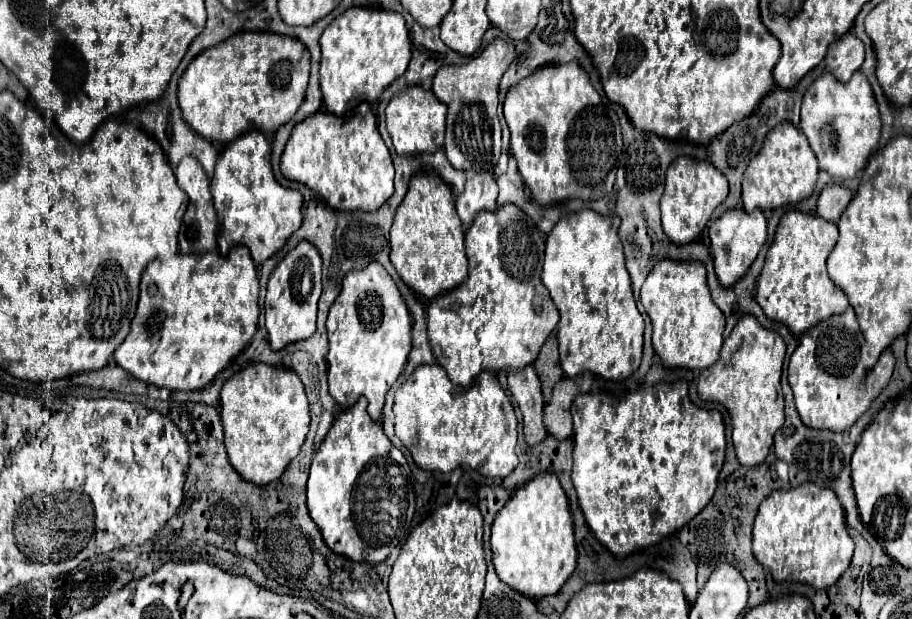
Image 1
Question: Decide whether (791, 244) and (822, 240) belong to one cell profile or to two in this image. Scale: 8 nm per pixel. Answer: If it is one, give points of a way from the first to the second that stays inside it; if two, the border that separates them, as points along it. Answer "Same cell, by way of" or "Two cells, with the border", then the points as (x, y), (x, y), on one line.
Same cell, by way of (813, 226)

